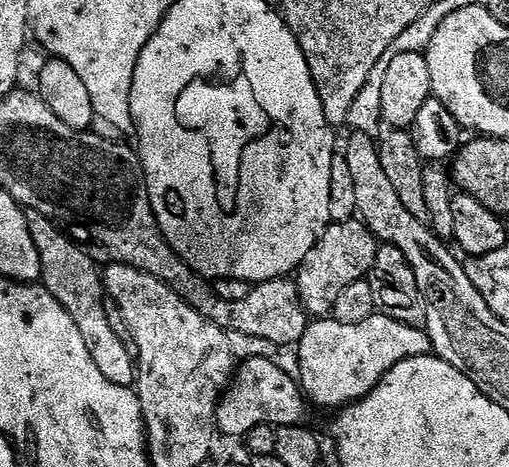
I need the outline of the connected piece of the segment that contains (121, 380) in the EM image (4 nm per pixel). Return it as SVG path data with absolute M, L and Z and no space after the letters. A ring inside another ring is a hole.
M26 209L25 214L32 243L36 243L36 251L40 251L41 284L65 307L68 315L72 315L76 327L80 327L80 335L84 335L84 343L88 343L88 351L96 362L96 367L100 367L104 379L117 385L133 386L136 381L136 357L128 348L123 334L114 330L114 325L102 306L104 286L99 266L86 254L85 249L71 241L47 217L40 215L40 211Z

